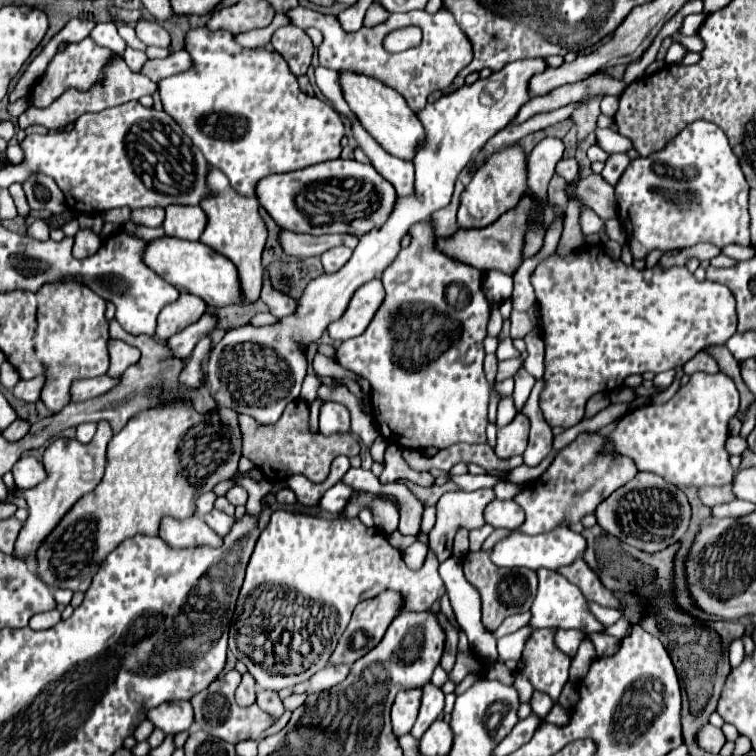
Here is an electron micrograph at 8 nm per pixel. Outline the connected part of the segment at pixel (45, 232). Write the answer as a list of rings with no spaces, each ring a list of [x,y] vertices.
[[[37,219],[33,225],[29,225],[29,229],[27,229],[25,235],[31,237],[31,239],[37,239],[37,241],[47,241],[49,239],[49,229],[47,229],[45,221]]]

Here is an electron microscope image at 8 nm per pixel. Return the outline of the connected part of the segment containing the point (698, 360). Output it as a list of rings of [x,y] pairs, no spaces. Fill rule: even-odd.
[[[699,351],[695,357],[691,357],[691,359],[683,365],[683,373],[685,373],[685,375],[693,375],[693,373],[697,373],[697,371],[715,373],[715,371],[719,371],[719,367],[717,367],[715,359],[713,359],[709,353]]]

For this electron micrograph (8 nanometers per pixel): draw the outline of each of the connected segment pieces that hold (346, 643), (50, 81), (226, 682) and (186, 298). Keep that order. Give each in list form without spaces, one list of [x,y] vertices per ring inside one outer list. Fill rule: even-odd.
[[[385,591],[385,593],[379,593],[377,597],[373,599],[367,599],[363,601],[361,605],[355,607],[353,611],[353,617],[351,617],[351,623],[349,627],[345,629],[345,633],[341,635],[331,659],[329,659],[329,665],[341,665],[341,663],[347,663],[347,665],[353,665],[357,659],[361,659],[365,653],[369,653],[385,635],[389,623],[393,621],[393,617],[399,613],[399,607],[401,607],[401,597],[393,591]]]
[[[91,37],[83,39],[81,43],[71,43],[71,45],[67,45],[63,51],[59,51],[59,53],[53,57],[53,61],[49,63],[45,75],[33,85],[33,89],[31,89],[33,95],[35,95],[35,103],[33,103],[33,105],[35,105],[35,107],[47,107],[47,105],[51,105],[51,103],[53,103],[65,89],[69,89],[69,87],[75,87],[75,89],[81,89],[81,91],[89,89],[93,83],[99,81],[99,77],[101,77],[101,67],[109,61],[111,55],[113,55],[113,51],[95,45]]]
[[[227,671],[227,673],[219,675],[217,681],[213,681],[207,689],[197,693],[197,697],[191,699],[191,705],[195,709],[195,727],[203,729],[205,733],[209,733],[213,737],[221,737],[223,741],[239,743],[245,739],[259,739],[261,733],[275,723],[275,719],[269,713],[261,711],[257,705],[239,707],[235,703],[235,689],[237,689],[239,681],[241,681],[239,671]]]
[[[189,293],[179,295],[175,303],[167,305],[159,313],[159,325],[157,325],[159,339],[167,341],[171,335],[179,333],[189,323],[195,323],[205,313],[205,309],[207,309],[205,301],[201,301],[197,295],[189,295]]]

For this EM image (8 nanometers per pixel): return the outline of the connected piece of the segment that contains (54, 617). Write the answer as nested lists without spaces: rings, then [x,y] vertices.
[[[57,609],[53,611],[45,611],[45,613],[37,613],[31,617],[29,621],[29,627],[31,629],[49,629],[53,627],[57,621],[61,621],[61,613]]]

